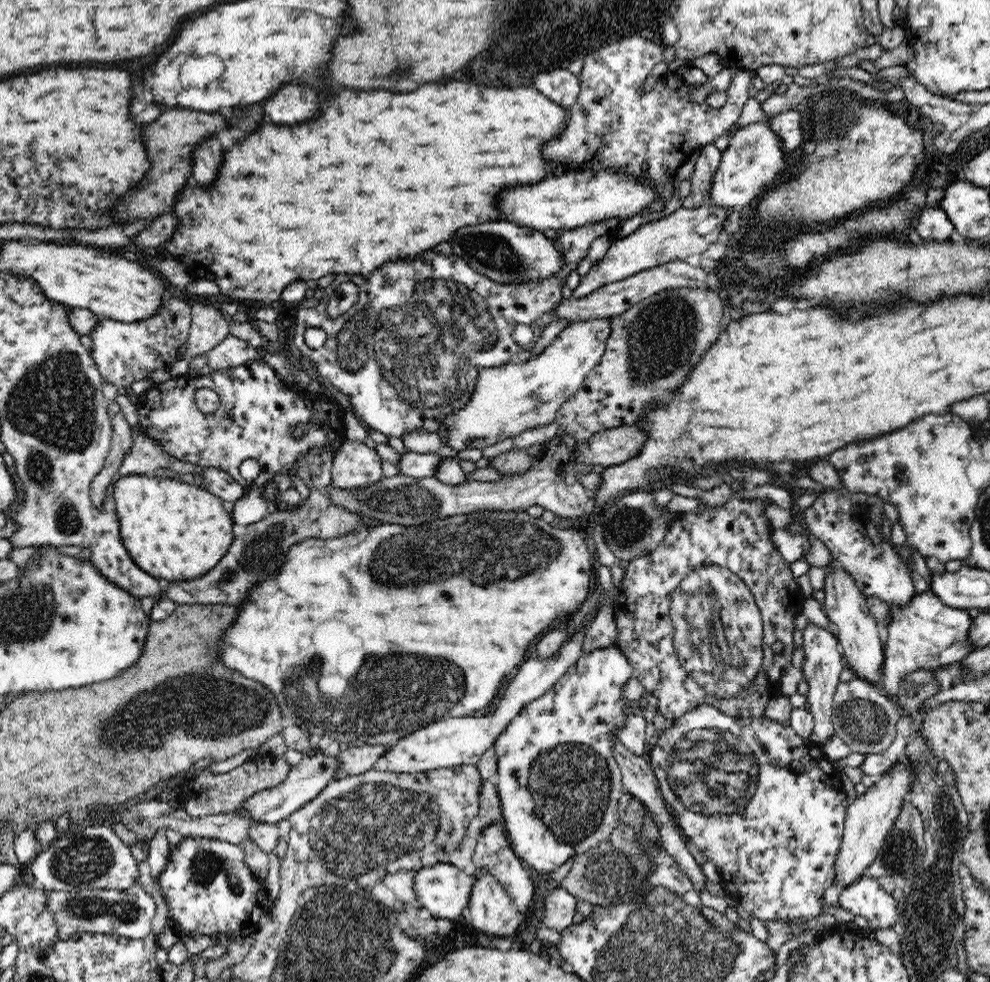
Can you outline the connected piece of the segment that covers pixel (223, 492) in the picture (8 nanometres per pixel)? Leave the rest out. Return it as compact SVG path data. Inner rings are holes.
M203 467L202 471L192 473L206 479L208 492L222 499L224 502L236 502L244 493L250 489L249 486L242 486L226 472L212 467Z

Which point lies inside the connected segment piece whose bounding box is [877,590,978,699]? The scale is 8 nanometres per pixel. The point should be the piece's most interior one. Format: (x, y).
(925, 633)

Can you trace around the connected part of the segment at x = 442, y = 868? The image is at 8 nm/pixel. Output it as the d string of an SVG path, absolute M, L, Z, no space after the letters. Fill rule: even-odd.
M449 862L438 863L415 871L412 888L418 902L422 904L421 908L426 908L434 916L448 918L448 920L456 922L459 918L465 917L474 881L475 876L466 874Z

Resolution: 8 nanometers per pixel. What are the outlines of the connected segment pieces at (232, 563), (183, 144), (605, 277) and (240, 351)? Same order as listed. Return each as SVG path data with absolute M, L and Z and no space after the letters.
M313 488L304 504L294 511L273 509L263 519L248 526L236 525L235 536L231 547L224 553L218 564L201 577L185 580L164 582L163 596L176 604L232 605L241 604L248 596L254 583L259 583L267 576L272 576L283 563L285 552L292 544L312 537L324 540L337 537L357 528L374 523L363 518L361 514L348 512L341 506L331 503L324 491Z
M167 108L151 123L143 125L142 140L147 150L147 159L152 165L139 183L112 208L112 217L116 217L120 223L128 224L138 220L152 220L154 217L171 213L182 189L193 182L191 162L197 144L228 128L224 114L190 108Z
M703 205L702 208L680 208L656 222L646 222L630 236L618 238L610 245L606 256L592 266L592 270L582 277L577 287L572 291L572 297L582 298L597 288L618 282L649 270L650 268L666 264L671 261L683 261L694 254L704 254L712 243L719 240L720 231L723 230L724 221L729 221L733 208Z
M229 335L220 344L206 352L207 364L212 371L221 371L225 368L244 366L248 362L262 362L262 353L250 346L248 342Z

